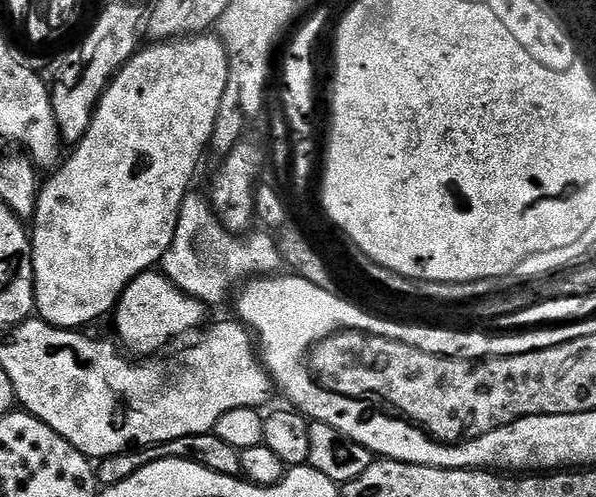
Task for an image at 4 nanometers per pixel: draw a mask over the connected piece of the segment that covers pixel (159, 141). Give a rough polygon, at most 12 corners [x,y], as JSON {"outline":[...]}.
{"outline":[[139,50],[41,184],[37,318],[82,329],[157,268],[230,59]]}

